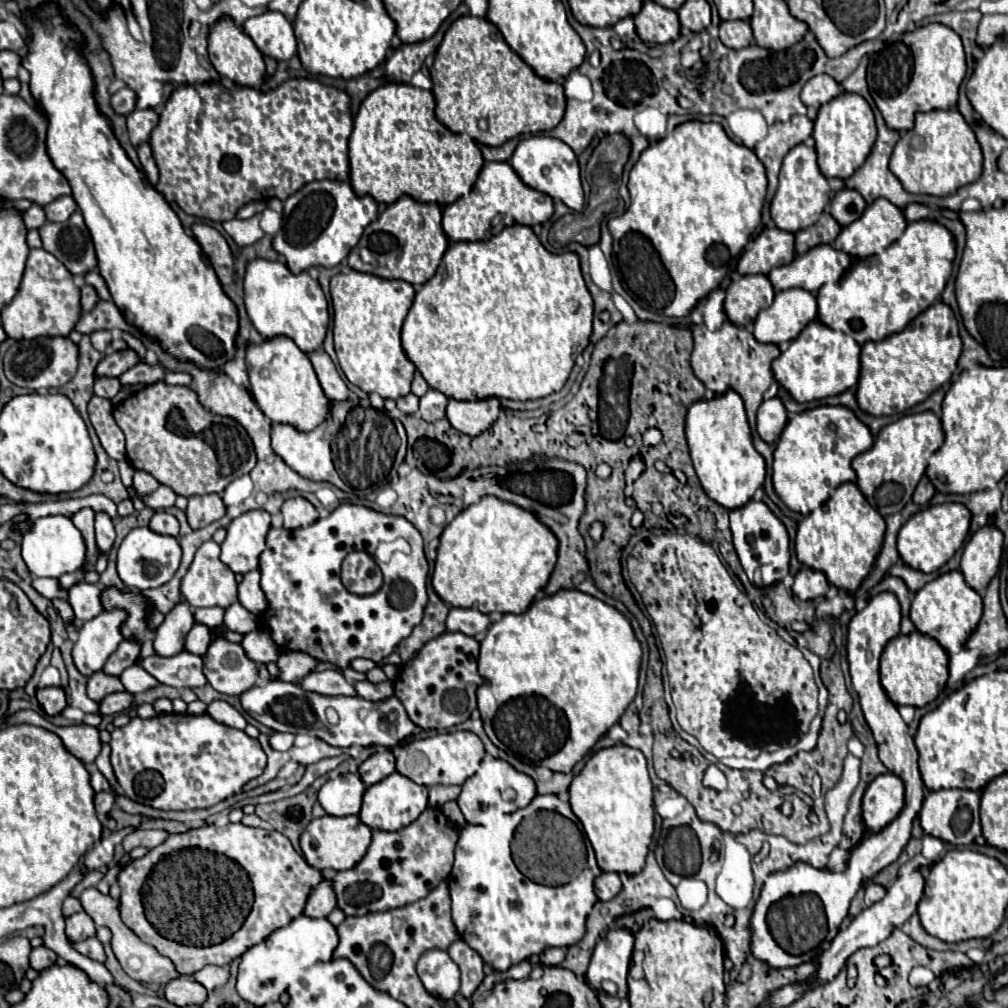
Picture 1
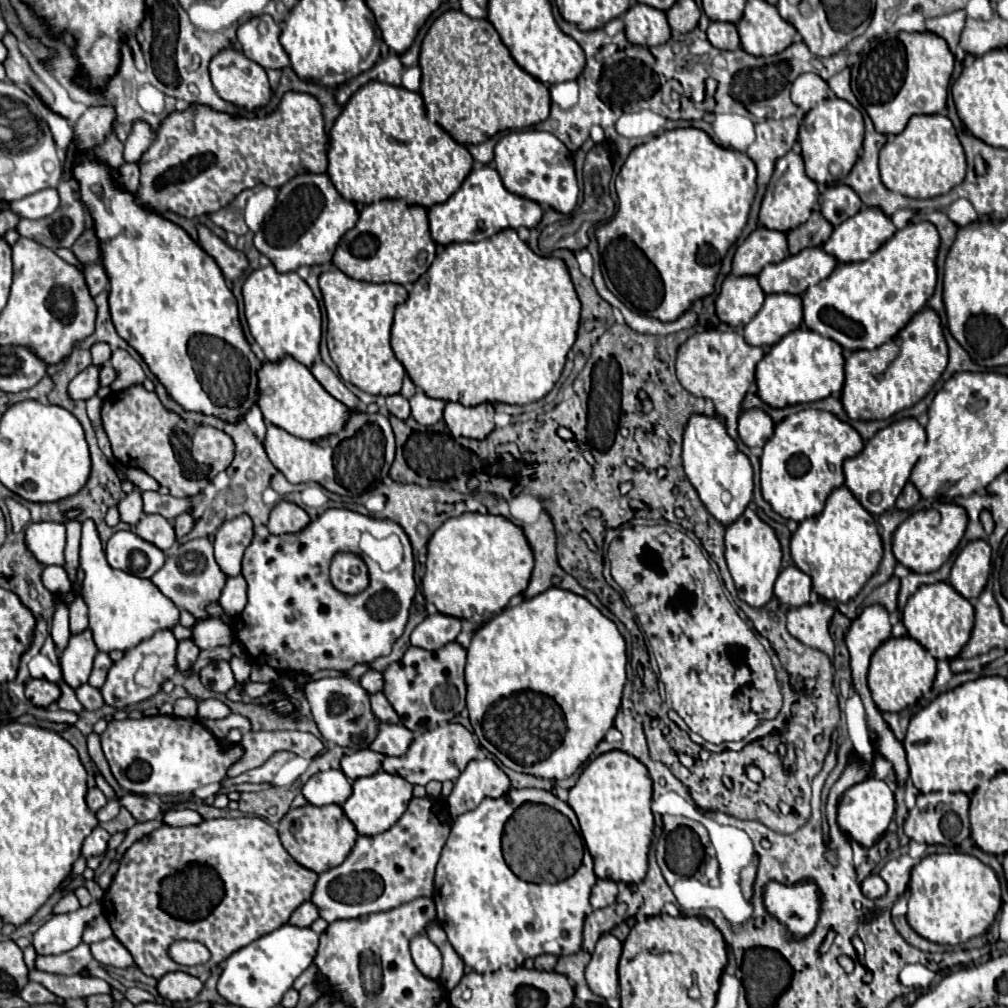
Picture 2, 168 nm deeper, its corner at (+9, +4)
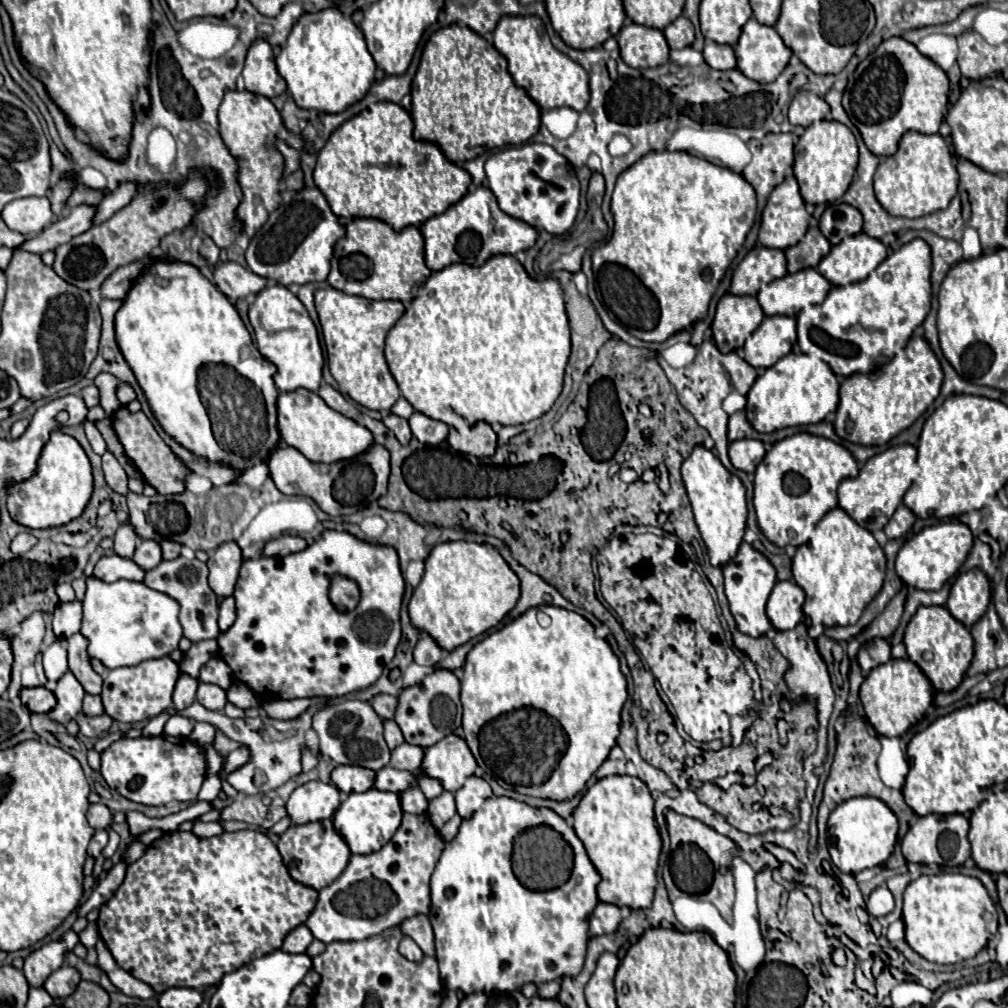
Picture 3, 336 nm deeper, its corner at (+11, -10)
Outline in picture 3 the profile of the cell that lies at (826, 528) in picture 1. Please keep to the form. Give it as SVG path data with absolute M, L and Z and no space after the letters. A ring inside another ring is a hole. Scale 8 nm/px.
M840 507L824 515L818 533L796 549L792 559L796 585L806 593L802 611L810 625L854 625L884 583L886 557L870 531L860 527Z

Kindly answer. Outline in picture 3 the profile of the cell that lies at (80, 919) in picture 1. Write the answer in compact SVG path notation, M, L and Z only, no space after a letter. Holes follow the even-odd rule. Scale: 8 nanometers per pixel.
M68 931L62 937L62 941L52 941L52 943L46 943L44 947L32 951L24 959L24 969L22 969L28 985L42 987L44 981L48 979L48 975L64 965L64 955L68 951L72 951L76 943L78 943L78 935L74 931Z

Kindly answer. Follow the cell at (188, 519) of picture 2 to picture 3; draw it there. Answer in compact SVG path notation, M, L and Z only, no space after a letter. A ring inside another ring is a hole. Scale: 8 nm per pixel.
M164 539L164 543L160 543L162 547L162 557L164 559L176 559L180 555L180 545L172 543L170 539Z

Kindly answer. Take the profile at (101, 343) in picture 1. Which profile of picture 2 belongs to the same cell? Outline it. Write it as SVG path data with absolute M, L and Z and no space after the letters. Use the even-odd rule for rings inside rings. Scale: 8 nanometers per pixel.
M94 343L90 351L92 351L92 359L94 359L92 363L94 365L104 365L110 359L110 353L112 353L110 345L106 345L106 343Z

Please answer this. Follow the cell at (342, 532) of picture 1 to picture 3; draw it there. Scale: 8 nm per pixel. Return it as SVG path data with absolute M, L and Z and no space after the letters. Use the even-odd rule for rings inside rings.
M324 531L310 547L286 557L248 559L242 563L236 581L236 621L216 639L220 657L234 671L234 677L250 687L260 699L298 699L298 697L342 697L362 691L378 681L386 663L392 661L400 643L400 605L404 579L398 555L392 547L370 545L346 531ZM344 575L358 583L360 603L352 613L340 613L328 599L330 579Z

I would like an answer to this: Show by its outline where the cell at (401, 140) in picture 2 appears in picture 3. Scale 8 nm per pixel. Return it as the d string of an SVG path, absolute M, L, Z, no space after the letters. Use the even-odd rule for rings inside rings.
M374 103L370 109L358 113L356 117L348 119L340 125L328 139L328 143L320 149L314 169L314 183L322 191L324 199L328 201L330 209L338 217L372 217L388 223L394 231L402 231L404 227L420 227L426 219L444 213L450 205L460 201L472 177L462 167L450 163L444 153L426 141L416 141L412 137L414 123L406 109L398 103Z

